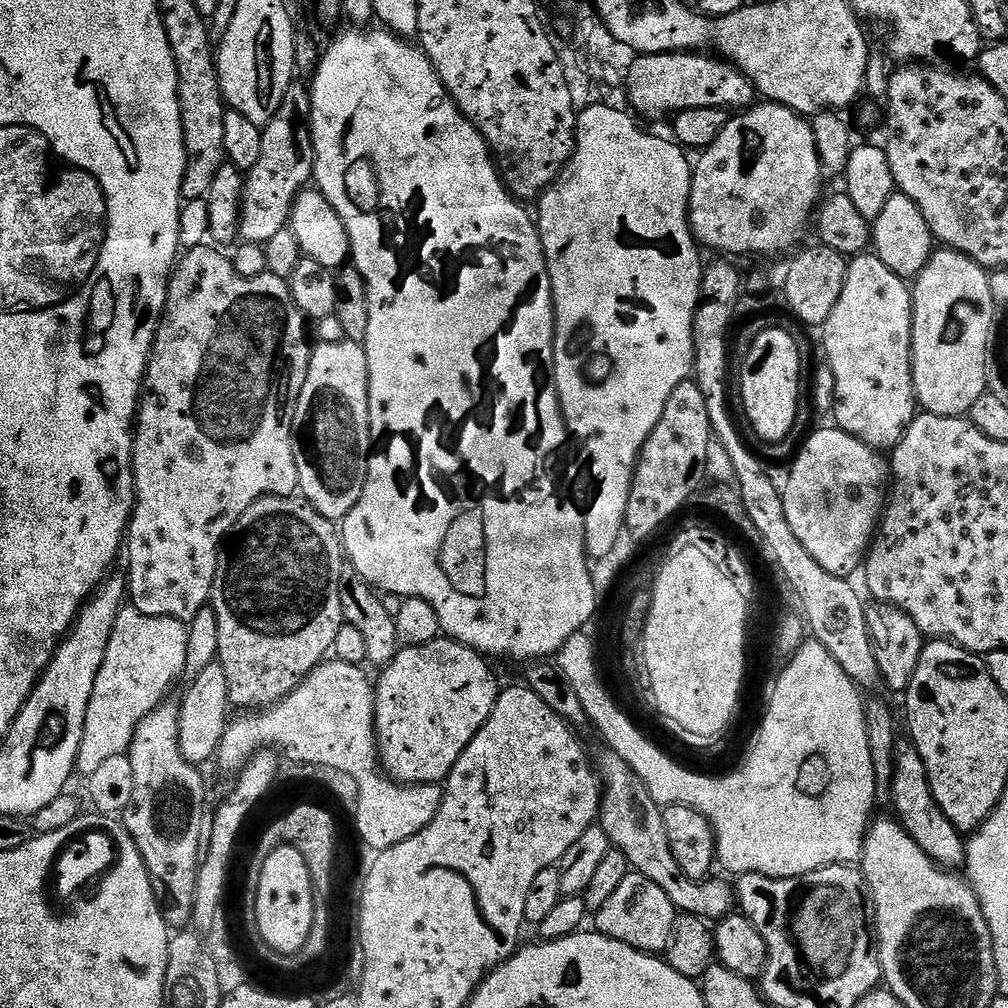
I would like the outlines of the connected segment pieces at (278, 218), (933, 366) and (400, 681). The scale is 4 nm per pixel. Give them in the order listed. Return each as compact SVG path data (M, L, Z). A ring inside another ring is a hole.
M307 83L291 84L278 114L263 125L262 131L262 154L244 177L239 239L245 244L265 244L278 230L289 227L296 200L313 183L312 94Z
M941 247L939 250L933 251L932 257L928 260L928 265L915 277L912 289L912 381L914 382L914 390L916 391L916 403L924 412L930 414L938 414L939 416L958 416L967 417L971 413L974 402L978 402L978 398L982 398L984 392L989 391L990 378L984 373L985 351L991 347L987 341L988 332L997 330L998 324L995 320L998 305L994 302L994 294L990 294L990 272L978 262L974 262L966 254L955 252L952 248Z
M441 638L413 648L401 647L396 657L379 673L376 689L376 747L378 764L398 784L440 784L447 781L458 758L482 730L490 718L502 684L496 681L492 668L481 653L458 643Z

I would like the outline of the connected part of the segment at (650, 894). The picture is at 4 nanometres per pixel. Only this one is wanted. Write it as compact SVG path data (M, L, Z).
M629 871L618 890L614 890L613 896L602 905L602 910L594 913L594 928L626 946L634 946L640 952L664 954L668 951L668 943L672 941L677 915L670 898L666 898L659 886L654 886L650 878L640 873Z

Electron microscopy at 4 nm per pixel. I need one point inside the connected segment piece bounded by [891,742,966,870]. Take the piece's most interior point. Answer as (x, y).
(922, 818)

